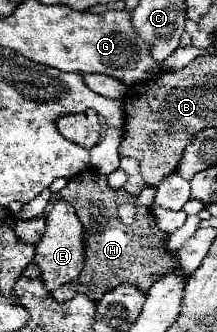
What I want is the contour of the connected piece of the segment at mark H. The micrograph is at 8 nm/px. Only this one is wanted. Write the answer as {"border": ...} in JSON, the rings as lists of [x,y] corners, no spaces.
{"border":[[[88,169],[68,179],[68,185],[58,193],[58,197],[68,201],[74,207],[78,219],[82,219],[82,225],[86,227],[88,235],[88,247],[86,265],[80,277],[76,279],[76,283],[68,283],[62,289],[56,289],[52,293],[56,301],[72,299],[74,291],[84,291],[92,301],[98,301],[104,293],[108,293],[108,289],[114,289],[120,283],[134,285],[146,293],[160,277],[172,271],[176,273],[178,257],[168,251],[168,233],[156,227],[156,219],[146,207],[138,207],[136,223],[122,225],[118,221],[118,207],[126,201],[132,201],[134,197],[128,195],[124,189],[110,189],[106,185],[106,175]]]}

